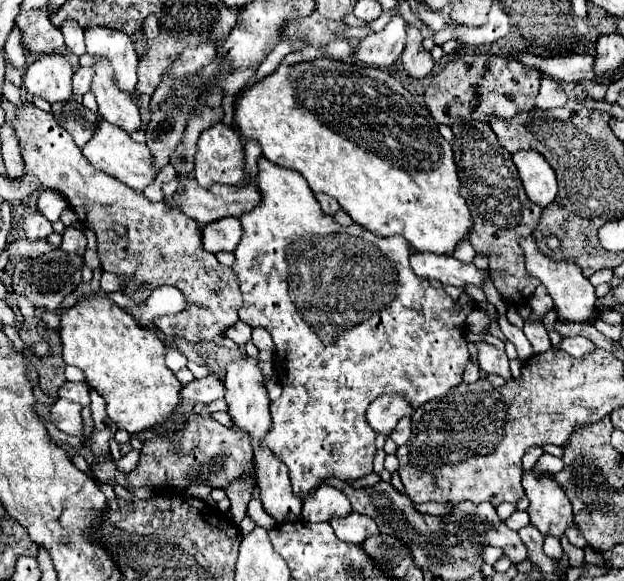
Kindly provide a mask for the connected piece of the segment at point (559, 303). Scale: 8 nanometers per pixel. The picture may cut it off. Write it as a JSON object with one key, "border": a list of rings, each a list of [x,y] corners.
{"border":[[[533,237],[521,239],[521,247],[527,255],[527,271],[533,277],[539,277],[541,283],[547,287],[553,305],[557,309],[559,321],[561,323],[577,323],[577,321],[585,321],[585,323],[595,323],[599,319],[599,309],[597,309],[597,297],[595,297],[595,287],[591,285],[591,281],[587,277],[581,275],[581,269],[575,263],[563,263],[563,261],[551,261],[549,257],[545,257]]]}

